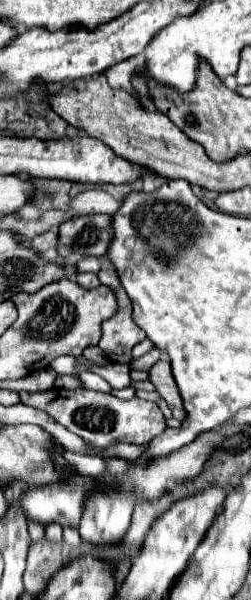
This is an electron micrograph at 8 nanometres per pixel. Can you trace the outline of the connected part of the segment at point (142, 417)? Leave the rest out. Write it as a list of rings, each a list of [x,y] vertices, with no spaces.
[[[49,389],[43,393],[19,393],[21,403],[37,407],[45,413],[49,413],[57,423],[67,427],[69,431],[83,437],[87,443],[93,443],[93,447],[111,447],[117,441],[123,443],[149,443],[157,435],[161,435],[167,429],[165,417],[157,403],[143,401],[143,399],[117,399],[109,393],[101,391],[65,391],[65,389]]]

